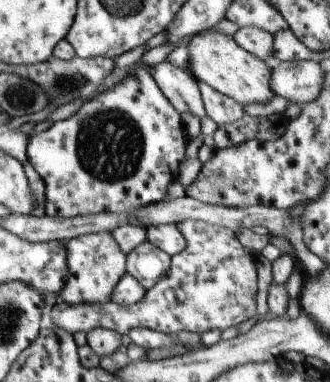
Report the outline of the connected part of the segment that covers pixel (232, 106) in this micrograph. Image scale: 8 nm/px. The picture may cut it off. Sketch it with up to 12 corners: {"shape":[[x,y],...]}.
{"shape":[[197,85],[207,117],[218,126],[245,115],[234,99]]}

